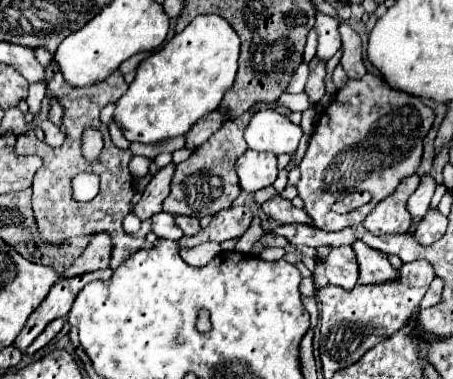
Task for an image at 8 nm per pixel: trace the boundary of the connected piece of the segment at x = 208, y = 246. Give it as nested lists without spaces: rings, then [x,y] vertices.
[[[206,241],[202,245],[196,245],[196,247],[182,247],[180,249],[180,257],[188,263],[188,265],[194,265],[194,267],[202,267],[206,265],[210,259],[214,259],[218,253],[220,253],[220,245],[216,241]]]

